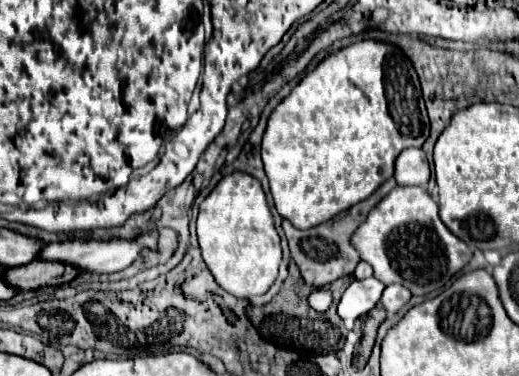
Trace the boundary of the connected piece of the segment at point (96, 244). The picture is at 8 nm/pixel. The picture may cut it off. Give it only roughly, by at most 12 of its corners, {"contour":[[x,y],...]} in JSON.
{"contour":[[158,232],[132,240],[62,240],[40,258],[60,260],[82,272],[128,268]]}

